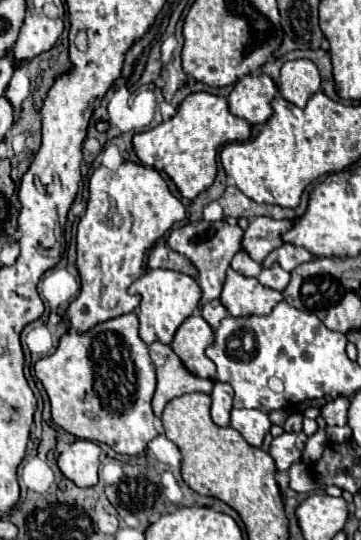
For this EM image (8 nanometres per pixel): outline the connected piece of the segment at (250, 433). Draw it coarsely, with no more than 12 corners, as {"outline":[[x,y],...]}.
{"outline":[[231,410],[235,428],[251,446],[261,446],[271,420],[261,410]]}

